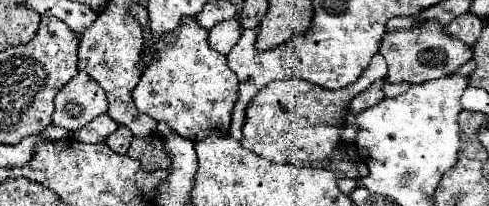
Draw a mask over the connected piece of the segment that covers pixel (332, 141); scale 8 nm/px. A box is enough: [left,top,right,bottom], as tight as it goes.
[240,53,388,167]

